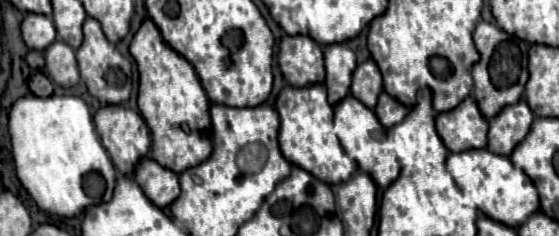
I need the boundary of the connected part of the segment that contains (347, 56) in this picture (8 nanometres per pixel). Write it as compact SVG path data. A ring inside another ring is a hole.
M328 45L324 49L326 61L326 89L330 105L336 105L350 93L352 71L356 69L356 55L350 47Z

